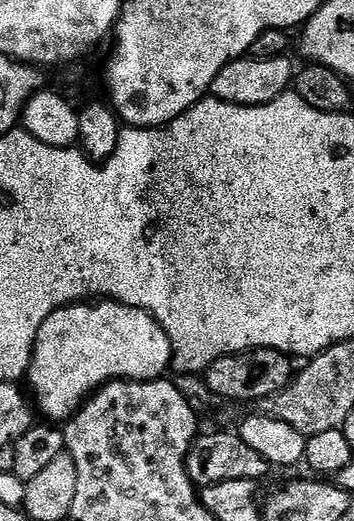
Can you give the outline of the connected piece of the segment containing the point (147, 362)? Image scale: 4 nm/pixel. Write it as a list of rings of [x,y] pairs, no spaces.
[[[82,301],[57,308],[47,321],[43,321],[33,346],[33,357],[29,360],[28,390],[39,411],[41,406],[42,413],[49,418],[46,420],[68,421],[82,403],[105,384],[112,383],[114,379],[160,379],[170,370],[172,361],[171,341],[152,315],[122,303]]]

